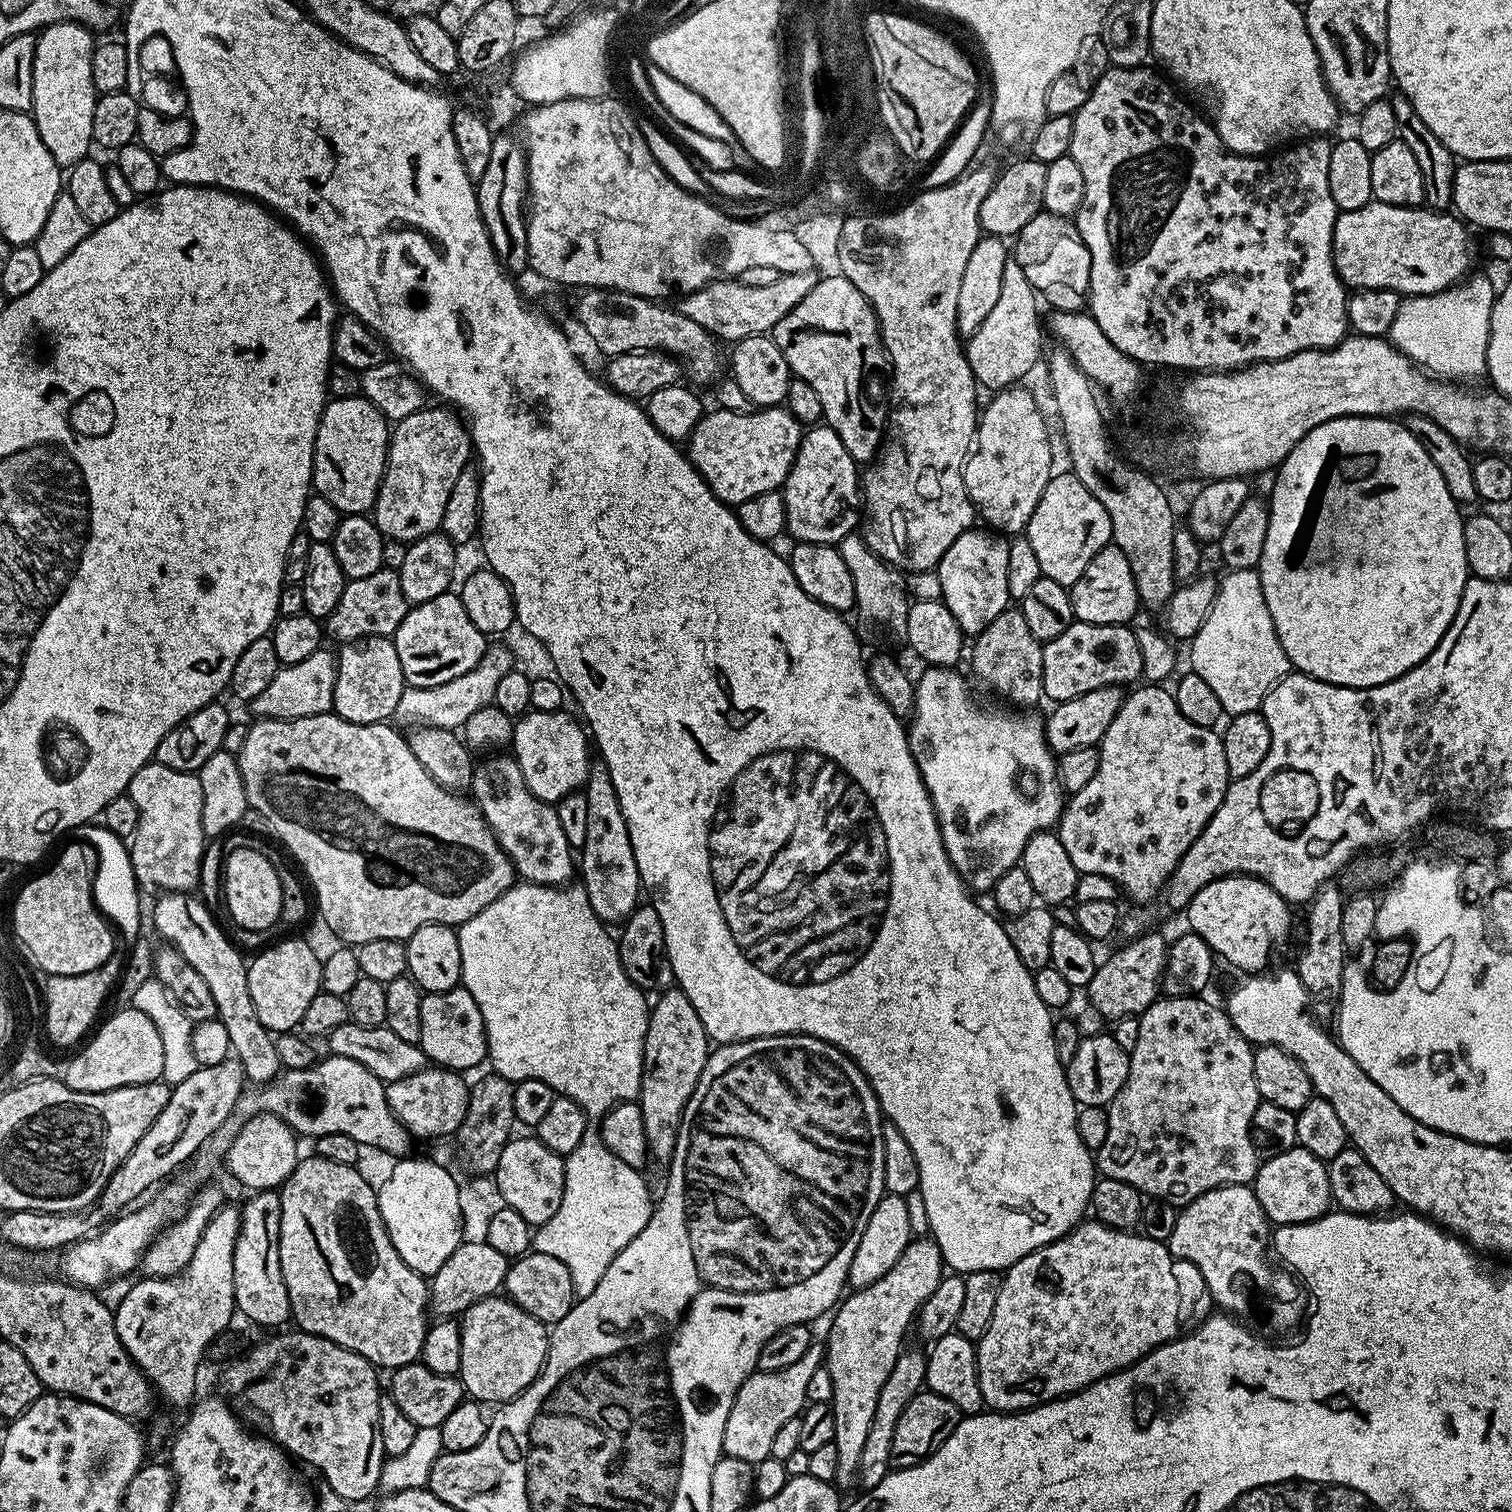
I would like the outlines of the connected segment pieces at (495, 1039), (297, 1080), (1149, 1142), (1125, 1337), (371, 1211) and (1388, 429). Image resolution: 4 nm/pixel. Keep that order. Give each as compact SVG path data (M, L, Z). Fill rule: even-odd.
M516 882L508 888L486 910L474 914L474 918L459 925L456 937L458 950L462 954L462 970L460 984L470 994L474 994L474 1002L478 1002L478 1010L482 1010L482 1022L486 1026L488 1039L488 1060L491 1071L513 1082L521 1080L541 1080L546 1082L559 1095L570 1098L582 1106L589 1121L599 1122L611 1108L620 1104L635 1101L640 1095L642 1074L644 1073L644 1043L648 1029L649 1001L644 1001L645 993L630 978L626 978L626 970L622 970L620 961L620 945L617 937L610 933L609 925L594 914L594 906L590 906L590 898L586 894L583 883L572 882L567 886L548 887L545 884Z
M331 1054L325 1057L325 1060L324 1057L317 1059L309 1068L289 1068L281 1071L270 1083L252 1090L256 1092L248 1090L241 1094L230 1118L226 1118L226 1122L222 1122L222 1126L218 1126L218 1130L214 1130L214 1134L210 1134L210 1138L202 1142L202 1146L187 1167L175 1178L169 1179L151 1197L153 1200L149 1204L141 1203L135 1210L125 1211L101 1228L95 1236L89 1236L88 1239L63 1249L58 1256L59 1275L69 1284L79 1284L81 1288L89 1290L100 1290L111 1276L124 1276L135 1268L137 1271L141 1267L144 1251L168 1225L173 1224L188 1211L194 1193L219 1164L221 1167L230 1150L230 1142L234 1142L240 1127L252 1116L276 1116L301 1137L350 1134L350 1138L354 1138L354 1142L358 1142L365 1149L381 1148L382 1151L389 1152L392 1158L407 1157L408 1147L414 1140L404 1124L398 1122L398 1118L386 1102L385 1081L379 1080L374 1074L370 1074L370 1070L366 1070L366 1066L353 1062L350 1058L338 1058Z
M1169 996L1157 998L1146 1011L1140 1013L1138 1019L1138 1042L1128 1057L1128 1076L1113 1098L1112 1103L1107 1105L1108 1117L1110 1118L1110 1131L1106 1134L1106 1142L1102 1142L1100 1148L1095 1149L1094 1159L1100 1176L1106 1178L1119 1178L1122 1182L1130 1182L1137 1190L1144 1193L1145 1197L1153 1200L1164 1200L1175 1206L1183 1206L1194 1202L1202 1194L1206 1194L1215 1188L1221 1188L1227 1184L1251 1185L1256 1179L1256 1172L1260 1169L1261 1157L1256 1157L1256 1144L1252 1141L1254 1129L1252 1119L1254 1110L1260 1105L1258 1086L1254 1082L1254 1048L1248 1043L1242 1034L1232 1025L1232 1020L1223 1007L1220 1008L1200 996ZM1164 1024L1204 1024L1204 1028L1172 1028L1164 1032Z
M1095 1218L1077 1224L1061 1240L1055 1240L1053 1244L1026 1254L1026 1258L1022 1258L1003 1273L1002 1290L998 1294L998 1306L994 1306L994 1318L990 1318L990 1330L986 1330L986 1334L976 1344L978 1386L982 1386L985 1405L997 1412L1023 1412L1029 1408L1037 1408L1039 1404L1048 1404L1051 1400L1059 1400L1062 1396L1070 1396L1073 1392L1089 1388L1095 1380L1111 1376L1122 1368L1129 1368L1135 1360L1148 1352L1177 1339L1182 1332L1180 1327L1184 1324L1184 1296L1180 1293L1180 1280L1176 1277L1175 1266L1177 1267L1167 1243L1155 1241L1136 1230L1111 1228Z
M315 1154L307 1156L296 1161L294 1174L290 1174L278 1189L282 1206L282 1278L290 1294L291 1319L294 1324L296 1320L295 1327L332 1340L341 1348L349 1348L380 1370L395 1370L417 1363L430 1327L429 1281L410 1270L410 1266L402 1262L398 1250L394 1250L394 1242L390 1242L390 1234L380 1217L377 1189L368 1185L367 1178L359 1172L361 1169L330 1162L330 1158ZM343 1200L353 1204L364 1219L368 1240L376 1251L372 1276L360 1276L340 1241L340 1220L336 1215ZM300 1280L304 1280L306 1296L298 1298Z
M1339 416L1330 422L1322 422L1322 426L1314 426L1314 430L1310 430L1310 434L1306 434L1306 438L1302 438L1294 450L1290 450L1276 474L1276 485L1272 488L1268 510L1270 530L1266 530L1266 546L1262 546L1258 571L1262 594L1266 594L1266 606L1270 606L1270 618L1274 618L1274 630L1282 642L1282 650L1286 650L1289 665L1295 671L1305 672L1307 676L1327 684L1373 688L1406 674L1422 663L1446 634L1470 575L1463 534L1465 517L1460 516L1461 505L1450 494L1450 490L1446 490L1446 478L1442 478L1442 470L1434 466L1434 458L1430 458L1426 446L1422 446L1422 442L1418 442L1418 438L1414 438L1414 434L1410 434L1410 430L1406 430L1399 419L1386 416Z

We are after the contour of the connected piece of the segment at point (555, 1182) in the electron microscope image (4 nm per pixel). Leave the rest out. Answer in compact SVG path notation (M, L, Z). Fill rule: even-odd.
M524 1135L528 1136L509 1140L502 1150L494 1175L507 1207L518 1210L528 1224L539 1226L550 1222L550 1218L558 1214L558 1206L562 1206L565 1157L550 1150L535 1135Z

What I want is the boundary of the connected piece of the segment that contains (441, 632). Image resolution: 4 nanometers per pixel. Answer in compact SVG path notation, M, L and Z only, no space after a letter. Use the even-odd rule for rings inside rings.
M409 607L402 626L398 626L400 634L400 655L404 679L413 688L429 688L442 686L462 674L466 670L474 670L478 662L482 662L482 654L490 646L486 633L478 630L474 622L468 628L448 628L448 624L424 624L424 620L416 620L416 612Z

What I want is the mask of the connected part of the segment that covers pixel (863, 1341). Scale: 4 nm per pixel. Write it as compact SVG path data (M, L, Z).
M913 1238L906 1246L906 1250L902 1250L902 1258L898 1258L898 1262L894 1262L894 1266L890 1266L890 1270L886 1270L886 1274L882 1274L882 1278L878 1278L878 1282L874 1282L865 1288L857 1288L851 1294L845 1295L842 1303L835 1309L834 1315L831 1317L831 1320L833 1319L832 1325L828 1328L828 1340L826 1339L826 1367L830 1374L830 1382L832 1383L832 1399L830 1401L834 1410L834 1438L832 1443L836 1445L838 1450L838 1474L836 1475L835 1483L841 1489L848 1488L851 1484L855 1485L857 1483L860 1463L862 1462L862 1450L866 1446L866 1438L870 1435L870 1426L874 1422L874 1406L878 1406L878 1394L882 1390L882 1386L886 1386L886 1378L890 1378L890 1370L894 1370L894 1362L898 1362L901 1351L905 1347L904 1335L907 1334L908 1327L911 1324L913 1327L920 1307L924 1305L926 1298L930 1298L930 1294L934 1294L934 1290L938 1290L938 1282L943 1280L945 1275L946 1265L944 1256L940 1252L940 1247L936 1245L936 1241L931 1238Z

